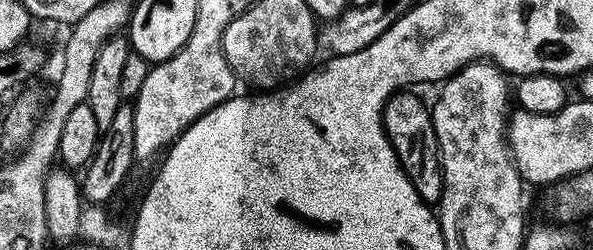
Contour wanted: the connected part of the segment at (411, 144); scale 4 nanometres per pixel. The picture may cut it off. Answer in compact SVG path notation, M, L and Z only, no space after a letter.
M398 91L385 104L383 114L385 134L389 136L389 142L397 152L397 158L400 159L402 169L409 176L409 182L413 184L415 191L423 198L425 204L433 207L440 202L442 195L437 136L430 106L424 105L413 93L416 92Z

